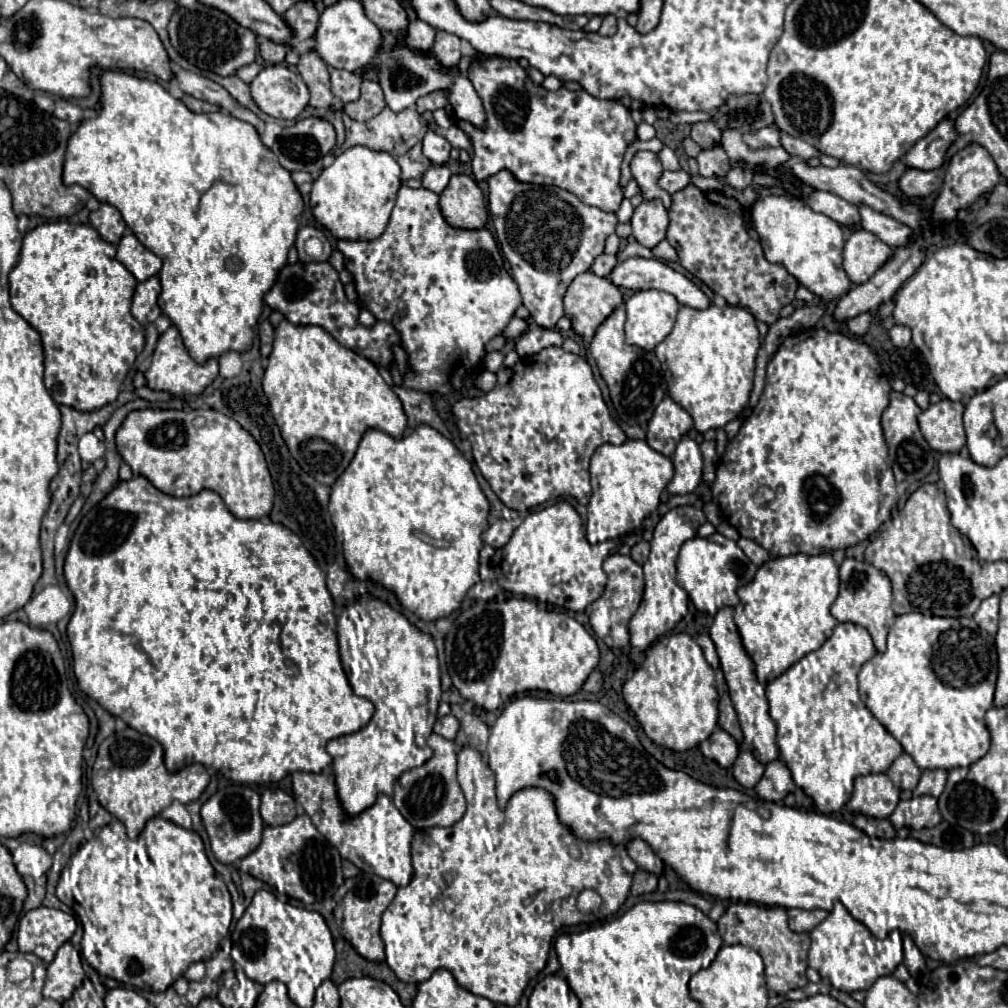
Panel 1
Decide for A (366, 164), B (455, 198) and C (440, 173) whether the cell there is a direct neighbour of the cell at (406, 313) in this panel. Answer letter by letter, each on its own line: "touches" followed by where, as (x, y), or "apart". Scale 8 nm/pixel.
A: touches (384, 228)
B: touches (449, 223)
C: touches (430, 190)

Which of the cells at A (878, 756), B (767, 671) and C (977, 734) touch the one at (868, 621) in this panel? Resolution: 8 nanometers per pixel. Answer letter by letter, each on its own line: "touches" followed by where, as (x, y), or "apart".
A: touches (866, 629)
B: touches (836, 596)
C: touches (887, 635)

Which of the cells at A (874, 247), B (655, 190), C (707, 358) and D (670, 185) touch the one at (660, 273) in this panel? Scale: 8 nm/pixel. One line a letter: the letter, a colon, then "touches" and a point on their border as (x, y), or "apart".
A: apart
B: apart
C: touches (694, 307)
D: apart

